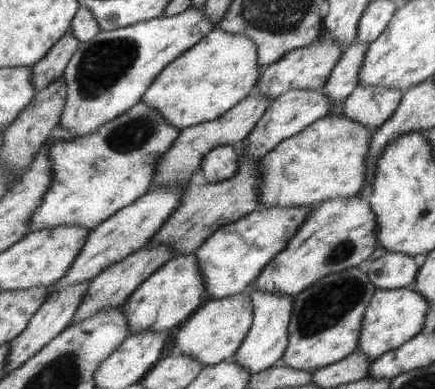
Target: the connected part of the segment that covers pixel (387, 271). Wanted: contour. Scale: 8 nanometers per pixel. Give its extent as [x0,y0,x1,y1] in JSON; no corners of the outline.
[365,252,418,289]

